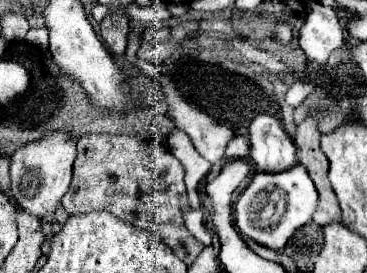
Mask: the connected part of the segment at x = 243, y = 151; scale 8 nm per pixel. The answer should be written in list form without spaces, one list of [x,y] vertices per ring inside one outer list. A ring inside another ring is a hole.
[[[235,136],[231,142],[229,142],[229,146],[227,146],[227,152],[225,152],[225,156],[227,158],[249,158],[249,138],[245,138],[245,136]]]

